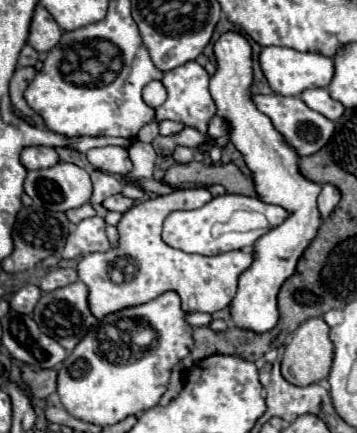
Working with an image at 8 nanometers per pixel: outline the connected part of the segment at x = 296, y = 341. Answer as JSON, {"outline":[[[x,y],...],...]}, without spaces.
{"outline":[[[315,317],[315,319],[305,321],[299,329],[293,331],[291,341],[287,343],[285,353],[283,353],[281,373],[291,385],[305,387],[305,385],[325,379],[329,375],[331,361],[333,361],[333,343],[329,339],[329,325],[323,319]]]}

